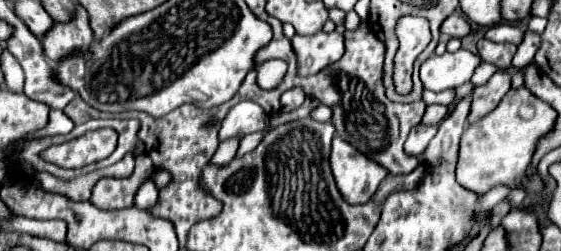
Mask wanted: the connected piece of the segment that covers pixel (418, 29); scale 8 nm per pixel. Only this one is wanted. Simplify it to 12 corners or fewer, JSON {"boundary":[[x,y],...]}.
{"boundary":[[401,17],[395,55],[397,93],[411,91],[413,61],[429,45],[423,17]]}

